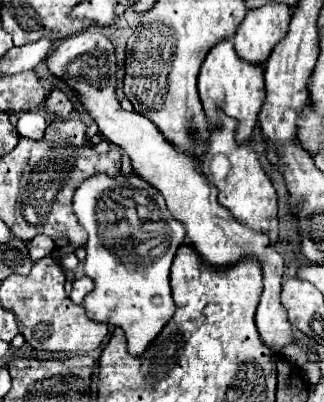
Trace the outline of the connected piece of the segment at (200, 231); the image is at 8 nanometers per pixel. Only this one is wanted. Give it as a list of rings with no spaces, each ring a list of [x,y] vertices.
[[[90,26],[83,32],[68,36],[66,40],[60,40],[58,48],[52,50],[46,62],[52,74],[62,78],[68,86],[72,86],[78,92],[80,102],[86,104],[86,110],[96,120],[104,138],[124,148],[124,152],[132,160],[132,170],[162,192],[172,216],[176,216],[176,220],[184,222],[186,226],[184,244],[192,244],[196,250],[200,250],[200,256],[204,256],[208,264],[234,264],[234,260],[240,260],[246,254],[252,254],[260,260],[264,274],[264,292],[260,296],[256,312],[256,326],[264,344],[270,350],[282,354],[284,346],[292,344],[294,340],[292,322],[288,320],[286,308],[280,302],[284,258],[274,250],[266,234],[252,232],[248,226],[238,224],[236,218],[228,212],[228,208],[218,204],[218,190],[202,174],[200,166],[196,166],[196,158],[192,154],[182,152],[172,142],[168,142],[164,134],[156,128],[156,124],[146,116],[122,110],[114,94],[116,58],[114,46],[108,40],[108,36],[104,36],[98,26]]]

